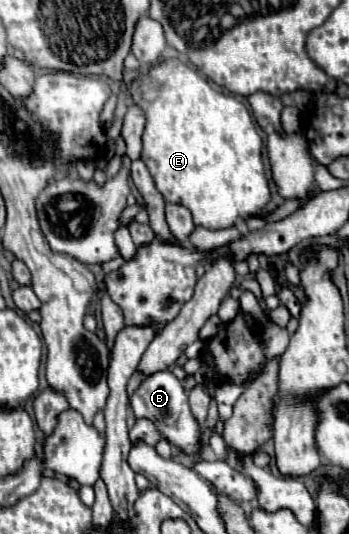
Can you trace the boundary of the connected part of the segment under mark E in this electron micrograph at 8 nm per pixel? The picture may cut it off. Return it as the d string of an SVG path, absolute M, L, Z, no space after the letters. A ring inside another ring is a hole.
M168 57L164 61L160 61L158 65L150 67L146 73L140 73L128 87L128 93L132 97L132 103L138 105L144 113L144 119L146 119L146 127L144 127L144 133L142 133L142 161L146 163L154 183L156 183L156 189L162 193L164 201L166 203L180 203L184 207L190 209L192 217L194 217L194 223L196 225L202 225L206 229L224 229L224 227L232 227L236 223L240 223L240 219L246 219L250 215L256 215L262 211L262 207L270 201L270 189L268 189L268 181L264 177L264 165L262 165L262 155L260 151L263 148L263 140L254 123L252 123L252 117L248 113L248 109L244 107L244 103L240 103L236 97L232 95L226 95L222 91L216 91L202 75L198 75L198 71L194 67L190 67L190 63L186 63L184 59L180 57Z

